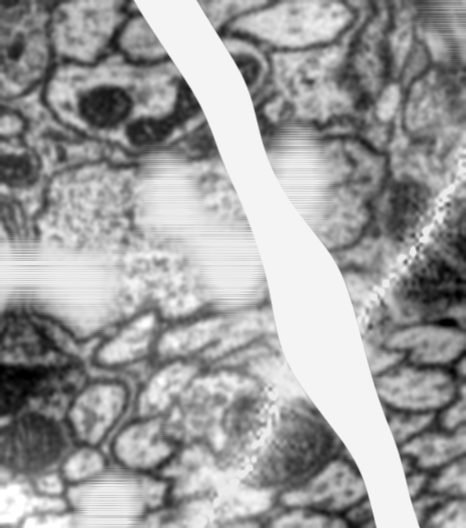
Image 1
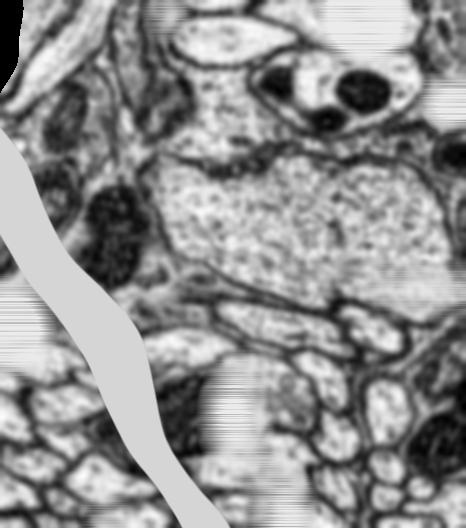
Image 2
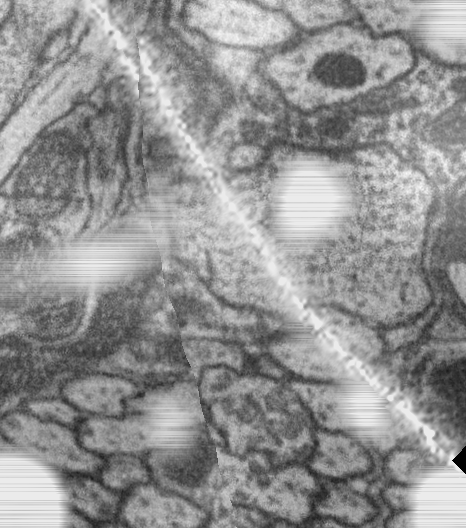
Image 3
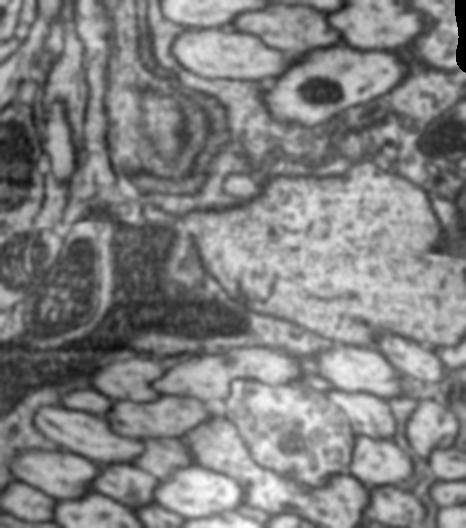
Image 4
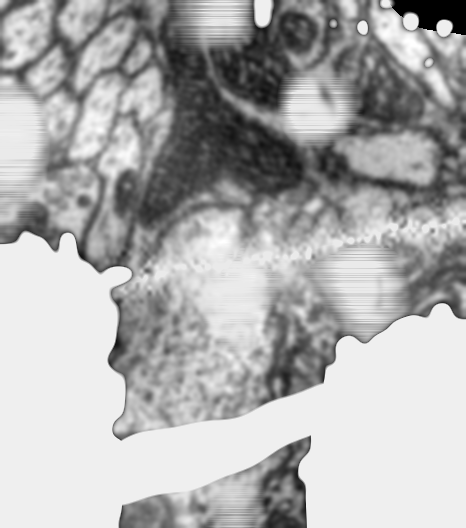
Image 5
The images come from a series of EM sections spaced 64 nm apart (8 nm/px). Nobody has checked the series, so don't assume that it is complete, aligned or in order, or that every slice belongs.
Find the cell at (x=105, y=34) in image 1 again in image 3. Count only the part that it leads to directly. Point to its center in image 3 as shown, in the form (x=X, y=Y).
(x=387, y=0)

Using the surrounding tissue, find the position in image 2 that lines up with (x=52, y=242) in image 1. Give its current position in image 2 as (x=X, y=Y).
(x=428, y=231)

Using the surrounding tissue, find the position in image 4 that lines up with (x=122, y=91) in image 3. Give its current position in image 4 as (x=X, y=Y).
(x=69, y=75)

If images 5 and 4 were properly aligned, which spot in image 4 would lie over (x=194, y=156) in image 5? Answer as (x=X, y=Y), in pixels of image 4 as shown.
(x=184, y=308)

